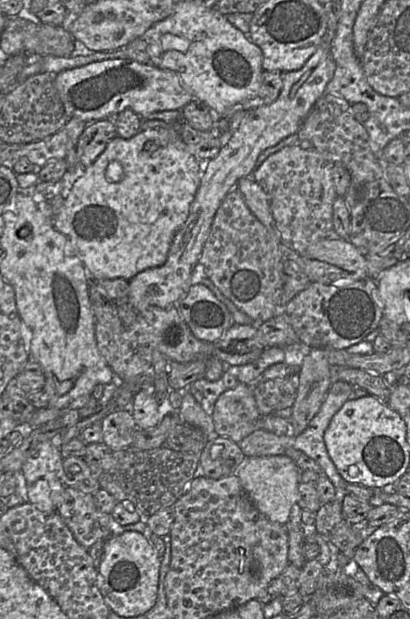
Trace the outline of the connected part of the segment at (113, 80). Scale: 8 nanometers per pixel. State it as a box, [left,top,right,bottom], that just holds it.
[55,59,194,123]

